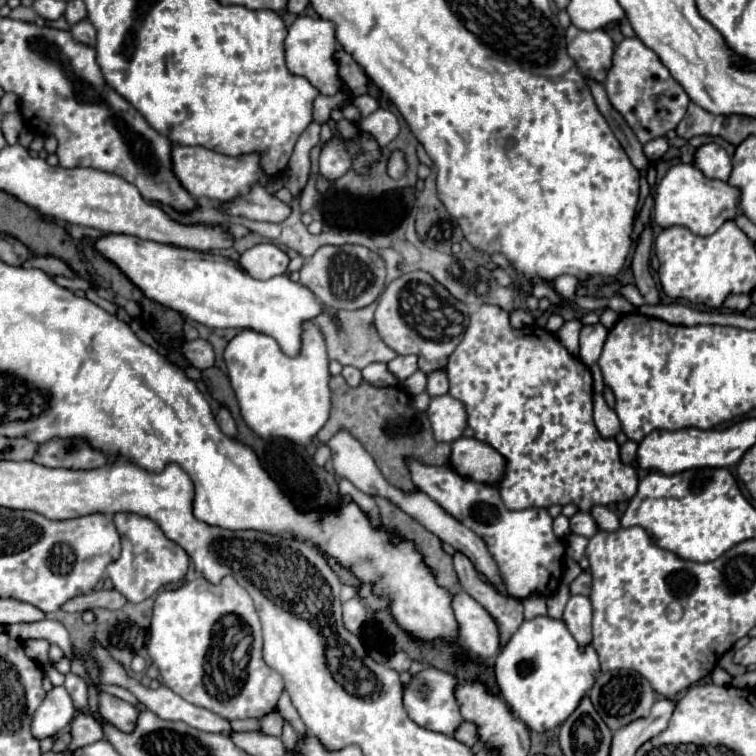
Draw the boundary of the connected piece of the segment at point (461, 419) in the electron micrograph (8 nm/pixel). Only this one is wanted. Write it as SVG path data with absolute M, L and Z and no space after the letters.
M442 395L430 401L428 417L434 429L436 441L452 443L462 437L464 429L468 427L468 413L466 405L452 395Z

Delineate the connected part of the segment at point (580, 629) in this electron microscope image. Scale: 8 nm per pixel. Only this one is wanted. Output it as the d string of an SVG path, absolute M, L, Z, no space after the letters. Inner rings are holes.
M570 595L564 611L564 621L568 623L568 629L574 639L578 641L580 649L584 651L592 643L592 611L590 611L590 599L584 595Z

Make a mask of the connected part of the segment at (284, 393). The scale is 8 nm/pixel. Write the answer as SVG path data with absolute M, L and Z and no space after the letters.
M312 321L302 323L302 349L300 355L290 357L284 355L276 339L270 335L258 333L254 329L240 329L236 337L230 339L224 351L224 361L228 367L228 377L232 383L232 389L238 397L240 413L246 421L246 425L260 437L284 437L288 441L294 441L298 445L308 445L310 439L322 429L322 425L328 421L330 405L332 405L332 393L328 387L330 381L330 371L328 371L328 351L326 351L326 341L320 331L320 327Z

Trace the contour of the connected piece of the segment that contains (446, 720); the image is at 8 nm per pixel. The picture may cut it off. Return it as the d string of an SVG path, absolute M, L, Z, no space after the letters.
M428 667L420 671L418 675L414 675L410 685L404 689L404 707L406 707L408 717L424 729L444 733L444 735L454 735L456 727L462 723L462 715L454 699L454 685L456 685L454 675L434 669L434 667Z

